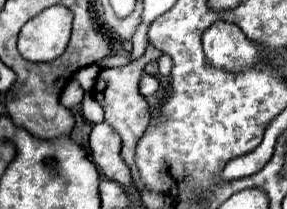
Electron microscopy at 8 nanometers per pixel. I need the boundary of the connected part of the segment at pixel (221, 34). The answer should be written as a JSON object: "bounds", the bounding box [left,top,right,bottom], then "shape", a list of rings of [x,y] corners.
{"bounds":[203,20,261,72],"shape":[[[217,20],[203,32],[203,50],[211,66],[239,72],[251,68],[261,58],[261,48],[245,38],[231,22]]]}

